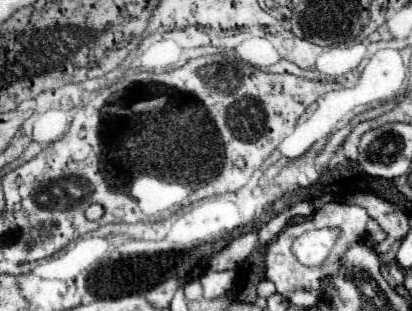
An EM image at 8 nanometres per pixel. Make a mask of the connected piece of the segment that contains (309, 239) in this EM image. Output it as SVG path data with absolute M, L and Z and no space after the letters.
M323 227L323 229L307 231L299 239L293 241L291 253L295 253L297 261L307 267L321 267L325 265L339 235L341 231L337 227Z

